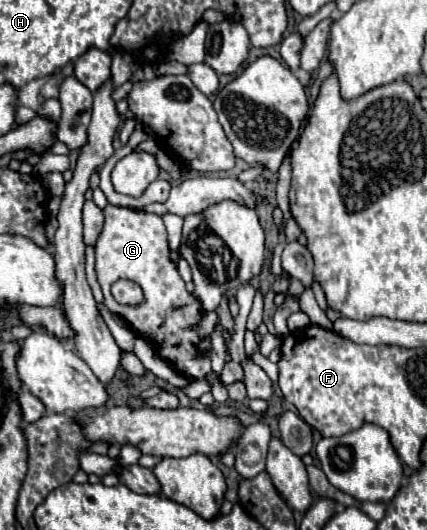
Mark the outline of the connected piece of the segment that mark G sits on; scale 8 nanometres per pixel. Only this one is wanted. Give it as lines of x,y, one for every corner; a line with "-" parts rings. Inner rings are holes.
107,204
105,210
105,226
95,242
95,270
99,284
105,294
105,306
119,314
139,336
147,338
155,352
179,374
185,374
193,380
203,380
211,370
209,348
211,340
201,340
197,332
191,328
201,316
199,300
185,290
185,282
177,272
177,266
169,258
167,232
163,218
157,214
149,214
143,210
121,208
-
117,280
135,280
143,290
143,302
137,306
125,306
113,300
111,284
-
197,352
203,356
197,358

